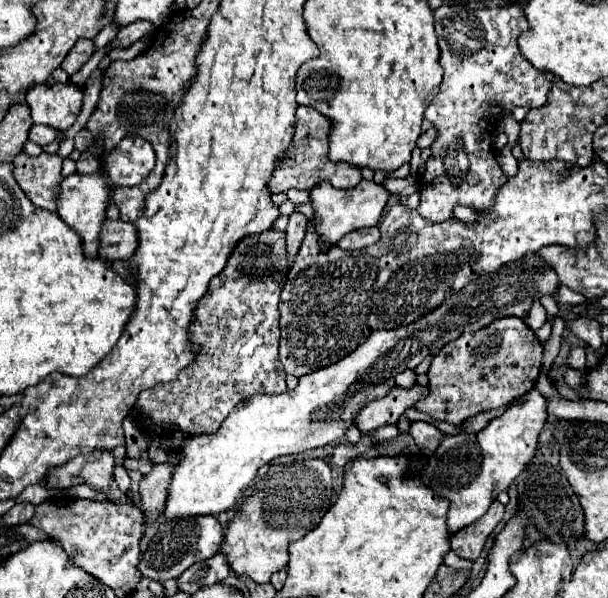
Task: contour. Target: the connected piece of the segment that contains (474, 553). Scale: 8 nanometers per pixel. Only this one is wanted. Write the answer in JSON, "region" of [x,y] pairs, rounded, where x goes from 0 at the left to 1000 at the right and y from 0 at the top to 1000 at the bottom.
{"region":[[[813,838],[806,844],[806,851],[786,868],[780,871],[776,878],[757,885],[753,891],[747,891],[740,898],[740,908],[743,908],[743,921],[760,931],[760,935],[770,935],[770,938],[783,938],[799,911],[799,901],[803,895],[813,888],[813,881],[822,875],[829,861],[829,848]]]}

